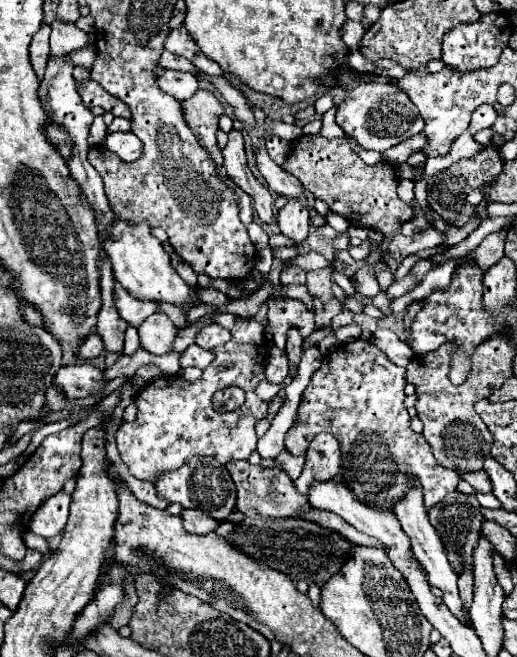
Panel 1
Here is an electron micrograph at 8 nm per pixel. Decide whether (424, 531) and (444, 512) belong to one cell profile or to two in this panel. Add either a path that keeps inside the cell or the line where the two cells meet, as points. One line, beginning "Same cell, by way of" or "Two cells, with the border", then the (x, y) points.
Two cells, with the border (428, 511), (430, 524), (436, 529), (447, 551)

